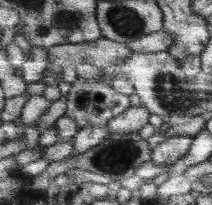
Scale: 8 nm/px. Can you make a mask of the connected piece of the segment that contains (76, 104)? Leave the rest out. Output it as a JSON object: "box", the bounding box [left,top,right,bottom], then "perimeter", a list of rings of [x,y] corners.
{"box":[67,80,131,130],"perimeter":[[[77,80],[68,92],[67,117],[73,117],[81,130],[87,125],[108,123],[131,109],[131,97],[119,93],[110,83]]]}

